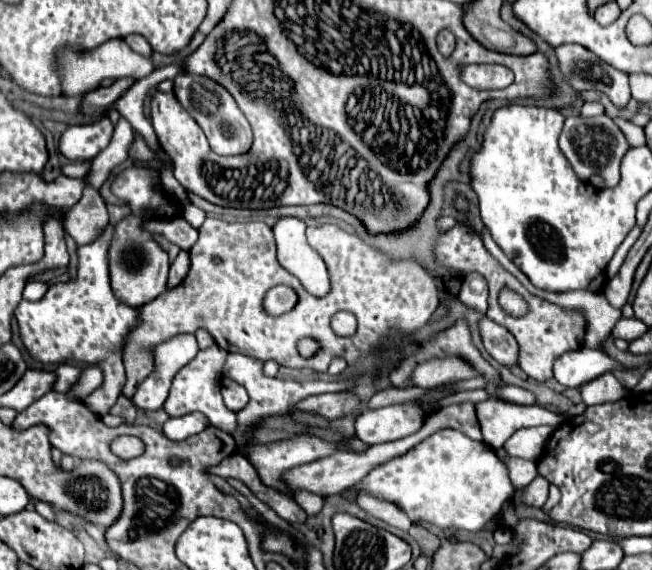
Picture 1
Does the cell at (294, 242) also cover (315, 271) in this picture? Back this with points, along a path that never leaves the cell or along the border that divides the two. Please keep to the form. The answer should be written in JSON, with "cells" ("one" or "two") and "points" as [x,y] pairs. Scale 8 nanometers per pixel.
{"cells":"one","points":[[306,257]]}

